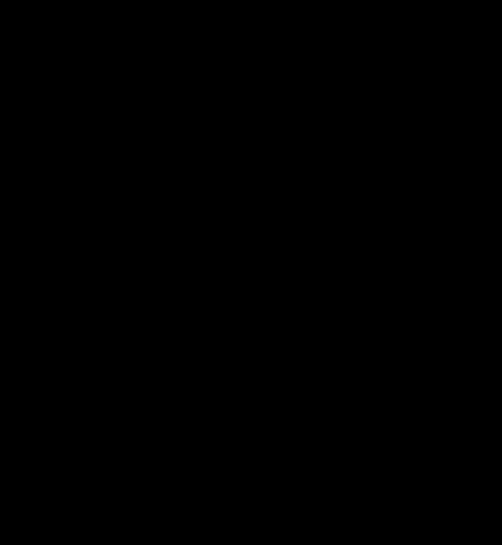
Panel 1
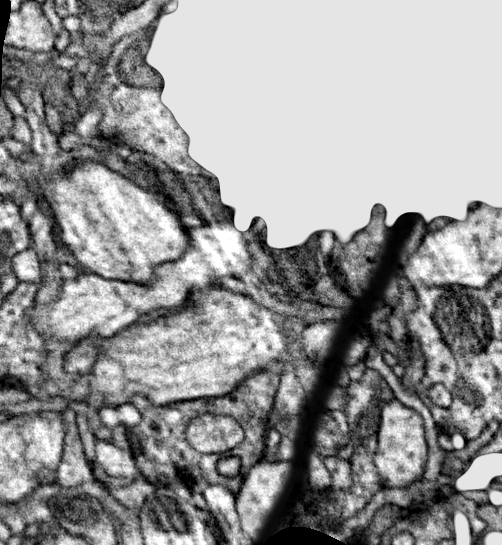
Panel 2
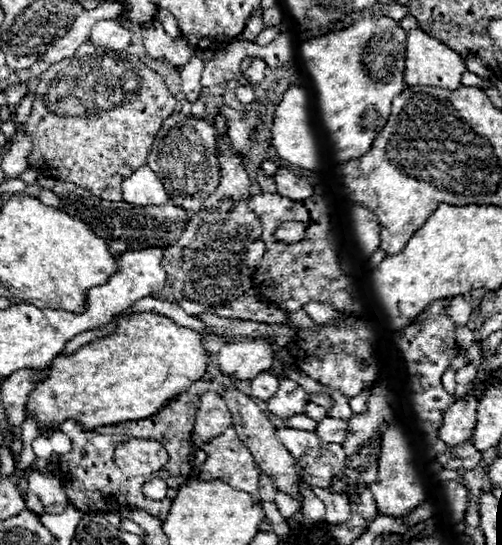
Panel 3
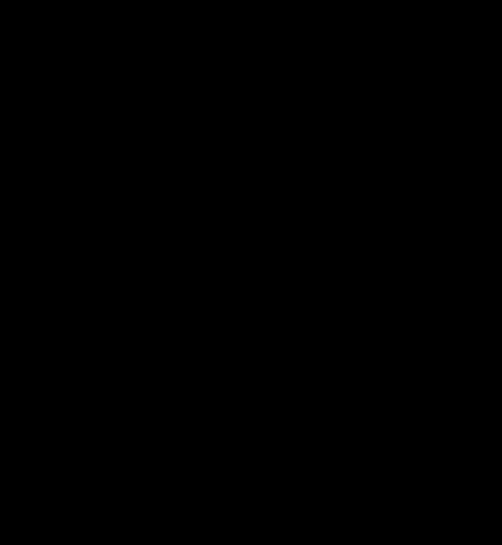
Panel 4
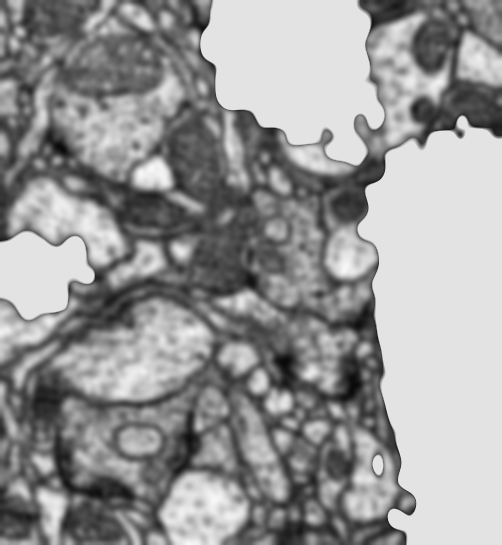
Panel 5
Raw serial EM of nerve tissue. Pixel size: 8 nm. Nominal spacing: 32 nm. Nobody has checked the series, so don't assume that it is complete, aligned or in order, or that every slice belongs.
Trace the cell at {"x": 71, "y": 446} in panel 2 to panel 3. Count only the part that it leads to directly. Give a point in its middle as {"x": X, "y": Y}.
{"x": 9, "y": 503}

